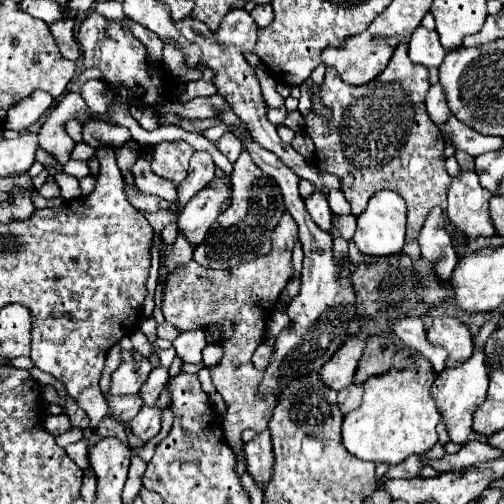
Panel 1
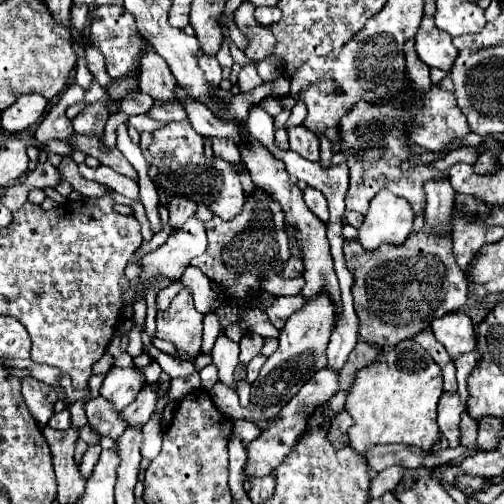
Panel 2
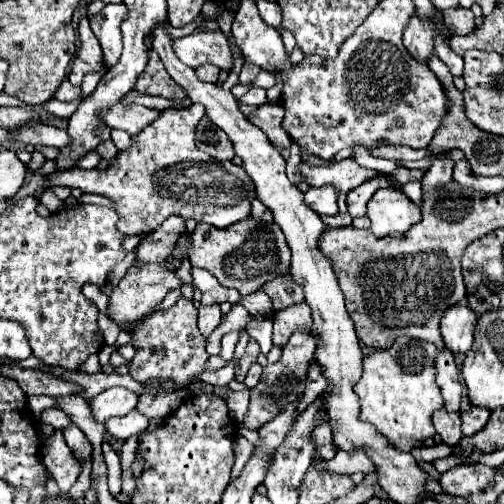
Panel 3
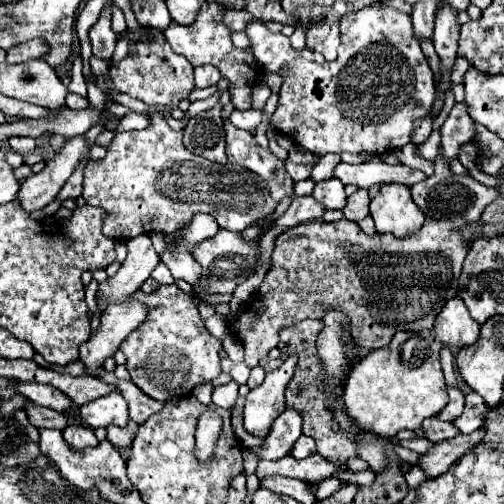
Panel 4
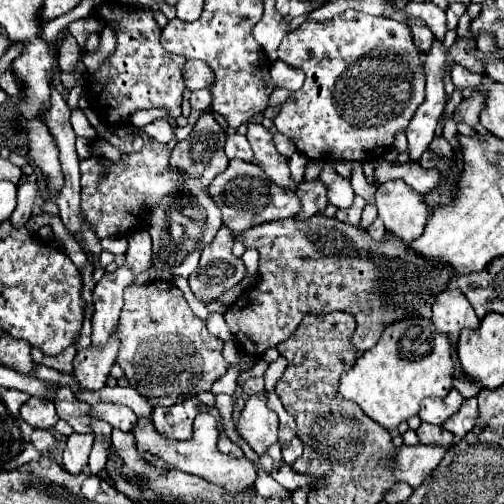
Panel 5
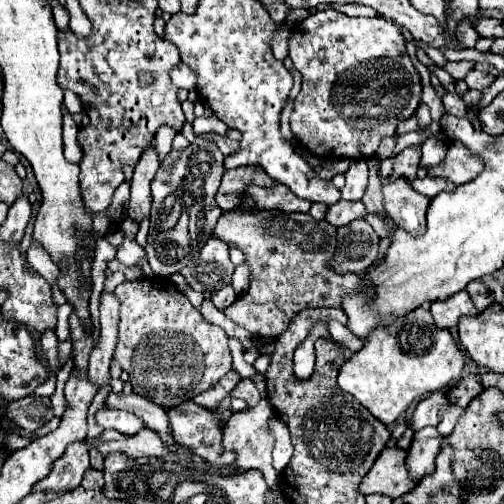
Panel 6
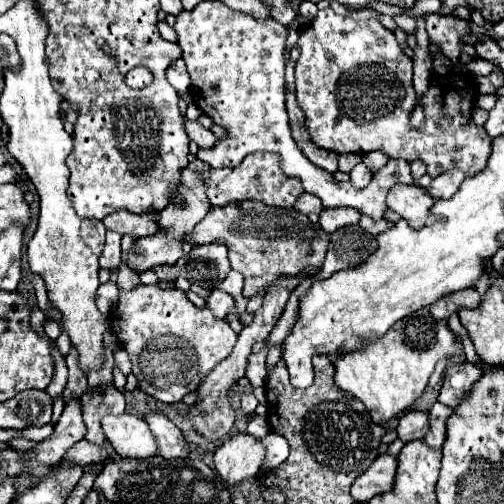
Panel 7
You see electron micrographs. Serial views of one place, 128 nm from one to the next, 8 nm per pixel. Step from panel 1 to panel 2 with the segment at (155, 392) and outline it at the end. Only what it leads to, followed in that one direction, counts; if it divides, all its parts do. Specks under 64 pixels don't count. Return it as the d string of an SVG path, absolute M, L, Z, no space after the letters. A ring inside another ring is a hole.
M144 386L138 392L138 398L128 408L124 408L120 416L128 428L142 428L150 420L154 408L156 408L156 394L152 392L150 386Z

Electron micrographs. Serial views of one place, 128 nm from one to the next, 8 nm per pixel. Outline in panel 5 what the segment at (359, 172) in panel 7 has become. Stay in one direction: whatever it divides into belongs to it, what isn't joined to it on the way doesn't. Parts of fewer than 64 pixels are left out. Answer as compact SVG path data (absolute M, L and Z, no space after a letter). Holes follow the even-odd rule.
M326 164L320 180L326 184L328 188L328 202L334 204L336 208L348 208L354 200L354 192L352 192L352 184L350 178L342 178L338 176L338 172L334 170L334 164Z

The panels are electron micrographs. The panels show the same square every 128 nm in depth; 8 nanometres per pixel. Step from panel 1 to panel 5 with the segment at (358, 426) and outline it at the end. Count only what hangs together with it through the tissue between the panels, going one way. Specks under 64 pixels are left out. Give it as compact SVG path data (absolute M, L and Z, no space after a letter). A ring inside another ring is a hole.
M414 316L412 320L396 320L384 328L374 348L366 350L352 370L340 378L340 394L358 406L384 428L396 428L410 416L418 414L420 402L428 396L446 396L452 390L454 360L448 336L432 328L430 318Z

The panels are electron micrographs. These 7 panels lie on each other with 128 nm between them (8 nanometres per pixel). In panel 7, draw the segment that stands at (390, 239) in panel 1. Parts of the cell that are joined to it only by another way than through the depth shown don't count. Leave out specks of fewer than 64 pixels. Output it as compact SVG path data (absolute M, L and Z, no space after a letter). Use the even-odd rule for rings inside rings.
M396 184L388 192L388 208L398 212L412 228L422 228L432 210L432 196L418 184Z

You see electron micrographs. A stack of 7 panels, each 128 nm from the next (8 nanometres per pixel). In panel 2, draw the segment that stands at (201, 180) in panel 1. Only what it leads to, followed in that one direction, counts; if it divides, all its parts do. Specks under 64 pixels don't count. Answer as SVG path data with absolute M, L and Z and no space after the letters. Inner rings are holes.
M176 196L168 204L168 212L170 212L170 228L176 232L196 212L196 204L192 204L190 200L186 200L182 196Z

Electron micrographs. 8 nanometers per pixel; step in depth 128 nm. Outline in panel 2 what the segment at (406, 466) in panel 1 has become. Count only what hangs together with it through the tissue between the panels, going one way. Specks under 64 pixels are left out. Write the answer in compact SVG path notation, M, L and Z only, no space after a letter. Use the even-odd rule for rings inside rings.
M392 466L392 468L386 468L384 472L378 472L378 476L372 478L372 488L370 488L370 498L380 498L386 490L394 490L400 482L400 476L402 476L404 468L400 466Z

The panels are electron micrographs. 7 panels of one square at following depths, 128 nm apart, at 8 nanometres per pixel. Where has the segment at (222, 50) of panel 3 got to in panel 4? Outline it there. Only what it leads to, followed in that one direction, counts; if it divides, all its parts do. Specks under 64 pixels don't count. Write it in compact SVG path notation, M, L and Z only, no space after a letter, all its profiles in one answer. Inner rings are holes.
M204 2L198 12L198 18L190 26L180 26L180 24L172 22L164 30L164 36L166 36L168 44L172 46L172 50L178 52L180 56L184 56L186 60L190 60L194 66L200 66L200 64L216 66L220 70L222 78L228 80L230 102L234 104L236 110L244 110L244 108L252 108L252 88L262 80L264 70L252 56L250 48L236 48L232 44L232 38L230 38L232 30L222 20L226 10L228 8L224 4Z

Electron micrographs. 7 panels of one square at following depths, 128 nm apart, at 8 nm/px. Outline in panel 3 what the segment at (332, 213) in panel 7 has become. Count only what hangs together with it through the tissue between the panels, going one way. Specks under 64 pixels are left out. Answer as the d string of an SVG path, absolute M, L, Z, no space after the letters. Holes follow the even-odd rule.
M382 176L382 178L370 178L370 180L366 180L360 188L350 190L348 196L346 196L348 214L350 214L352 218L364 216L364 214L366 214L366 204L368 204L368 200L370 200L372 194L374 194L376 190L380 190L380 188L390 188L386 176Z

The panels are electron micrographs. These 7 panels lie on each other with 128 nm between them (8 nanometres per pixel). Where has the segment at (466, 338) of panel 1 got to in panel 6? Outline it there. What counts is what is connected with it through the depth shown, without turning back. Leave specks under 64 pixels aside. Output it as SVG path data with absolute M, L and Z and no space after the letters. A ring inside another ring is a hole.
M466 290L450 296L444 302L432 304L430 312L432 312L432 318L438 328L454 328L458 324L460 316L476 316L478 314L478 310L472 304Z

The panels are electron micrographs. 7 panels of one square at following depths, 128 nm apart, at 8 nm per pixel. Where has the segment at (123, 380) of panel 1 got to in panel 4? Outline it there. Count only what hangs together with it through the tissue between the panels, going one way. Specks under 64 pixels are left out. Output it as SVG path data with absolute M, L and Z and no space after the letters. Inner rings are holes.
M120 392L106 394L100 400L92 400L84 406L80 406L80 416L82 416L84 424L88 424L90 428L108 426L108 424L116 424L122 428L130 420L128 404Z

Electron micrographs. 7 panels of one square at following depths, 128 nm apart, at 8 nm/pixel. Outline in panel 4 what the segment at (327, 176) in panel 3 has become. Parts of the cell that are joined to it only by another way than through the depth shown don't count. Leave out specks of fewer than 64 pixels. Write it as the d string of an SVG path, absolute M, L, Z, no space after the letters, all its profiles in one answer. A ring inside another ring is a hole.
M374 156L370 162L350 166L350 164L338 164L334 170L334 176L342 180L342 184L356 184L360 188L370 188L374 184L388 184L388 182L400 182L406 186L414 186L416 182L424 180L426 174L420 170L414 170L404 164L386 164L380 156Z

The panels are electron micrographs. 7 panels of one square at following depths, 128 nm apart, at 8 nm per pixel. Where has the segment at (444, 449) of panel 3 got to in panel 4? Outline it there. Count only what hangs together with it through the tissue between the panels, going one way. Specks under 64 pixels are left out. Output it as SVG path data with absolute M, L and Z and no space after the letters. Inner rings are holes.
M412 438L412 440L402 440L402 446L414 450L414 452L418 452L418 454L424 454L424 452L432 446L432 442L426 440L426 438Z

